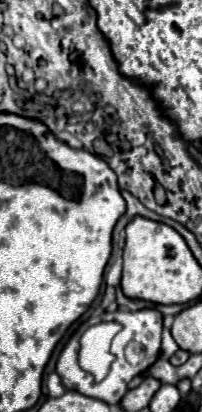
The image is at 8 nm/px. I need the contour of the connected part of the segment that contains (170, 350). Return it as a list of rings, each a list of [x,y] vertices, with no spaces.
[[[164,330],[164,332],[162,332],[162,350],[160,350],[160,358],[166,358],[166,360],[168,360],[176,350],[178,350],[178,344],[174,342],[170,330]]]

